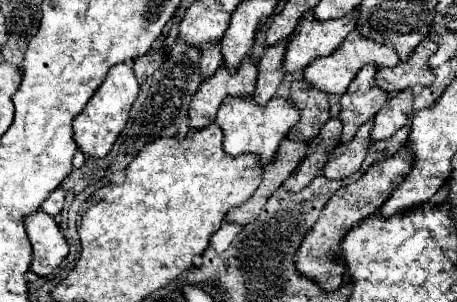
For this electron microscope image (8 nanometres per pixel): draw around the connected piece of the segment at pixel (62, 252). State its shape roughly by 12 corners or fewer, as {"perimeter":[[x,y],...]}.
{"perimeter":[[42,210],[26,218],[34,250],[30,270],[48,276],[68,242]]}

